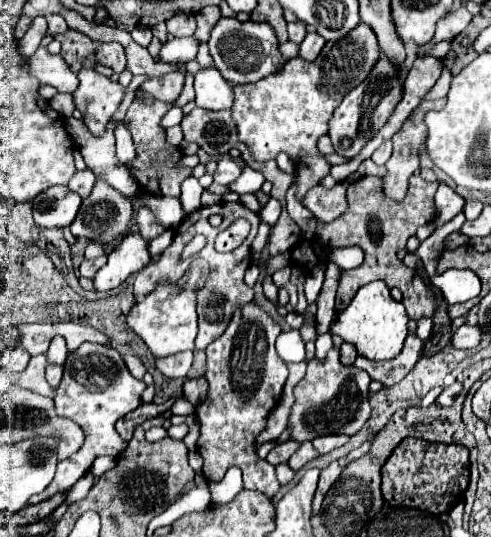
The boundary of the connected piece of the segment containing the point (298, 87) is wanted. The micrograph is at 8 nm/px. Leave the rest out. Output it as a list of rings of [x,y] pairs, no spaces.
[[[359,23],[343,41],[329,41],[315,61],[293,57],[285,61],[279,73],[271,73],[253,85],[233,85],[235,103],[231,115],[239,141],[247,145],[251,157],[259,163],[273,161],[279,153],[287,153],[297,165],[295,185],[301,203],[307,191],[319,185],[331,171],[331,163],[317,149],[319,137],[327,135],[335,107],[369,75],[377,59],[377,37],[365,23]]]

